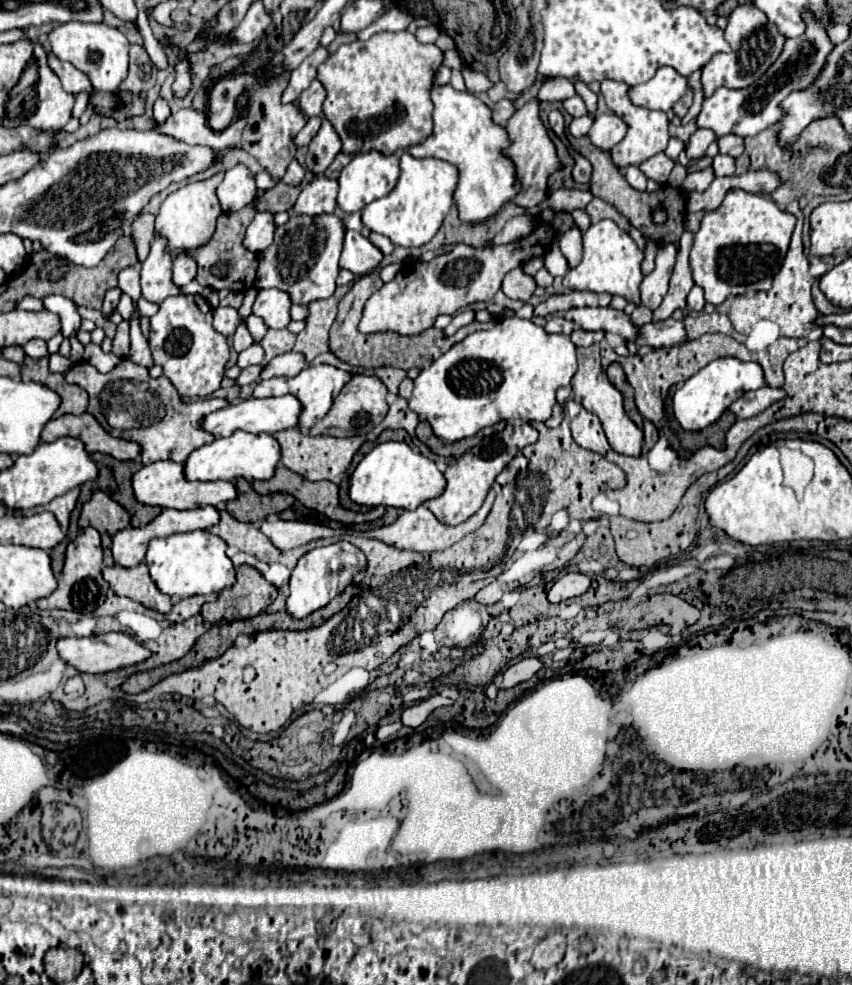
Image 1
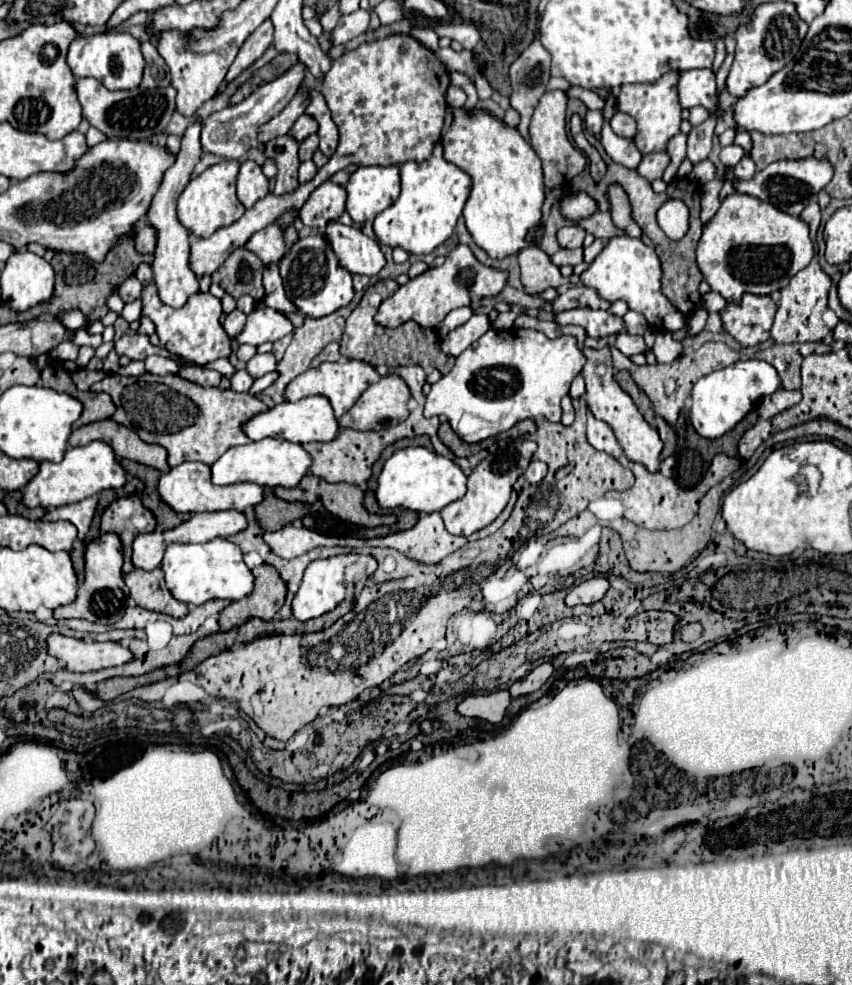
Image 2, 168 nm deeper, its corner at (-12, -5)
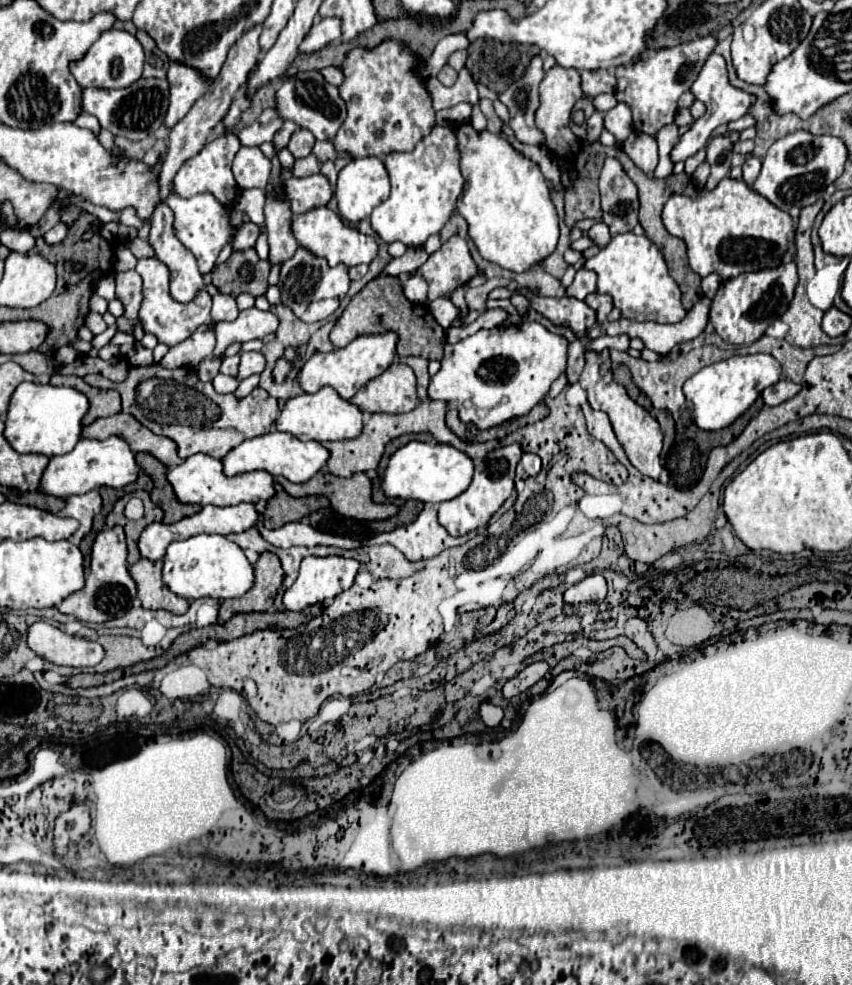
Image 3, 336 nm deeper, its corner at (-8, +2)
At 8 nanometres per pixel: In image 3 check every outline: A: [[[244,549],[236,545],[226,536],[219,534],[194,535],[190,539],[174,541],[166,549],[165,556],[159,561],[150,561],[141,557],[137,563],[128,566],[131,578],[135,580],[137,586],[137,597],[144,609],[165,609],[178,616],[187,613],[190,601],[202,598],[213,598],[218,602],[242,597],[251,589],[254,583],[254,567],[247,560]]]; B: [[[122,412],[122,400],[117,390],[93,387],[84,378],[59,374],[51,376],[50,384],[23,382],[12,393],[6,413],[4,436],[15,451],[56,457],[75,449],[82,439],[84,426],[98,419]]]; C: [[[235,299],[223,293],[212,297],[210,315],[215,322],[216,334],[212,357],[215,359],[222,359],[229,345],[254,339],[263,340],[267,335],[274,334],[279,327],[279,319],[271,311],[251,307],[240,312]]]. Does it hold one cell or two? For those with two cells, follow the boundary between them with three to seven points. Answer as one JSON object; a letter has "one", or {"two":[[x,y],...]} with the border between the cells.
{"A":{"two":[[162,559],[162,581],[173,592],[189,601]]},"B":{"two":[[50,384],[72,386],[86,397],[89,405],[87,412],[81,420],[83,426]]},"C":{"two":[[239,311],[233,320],[221,320],[215,323]]}}

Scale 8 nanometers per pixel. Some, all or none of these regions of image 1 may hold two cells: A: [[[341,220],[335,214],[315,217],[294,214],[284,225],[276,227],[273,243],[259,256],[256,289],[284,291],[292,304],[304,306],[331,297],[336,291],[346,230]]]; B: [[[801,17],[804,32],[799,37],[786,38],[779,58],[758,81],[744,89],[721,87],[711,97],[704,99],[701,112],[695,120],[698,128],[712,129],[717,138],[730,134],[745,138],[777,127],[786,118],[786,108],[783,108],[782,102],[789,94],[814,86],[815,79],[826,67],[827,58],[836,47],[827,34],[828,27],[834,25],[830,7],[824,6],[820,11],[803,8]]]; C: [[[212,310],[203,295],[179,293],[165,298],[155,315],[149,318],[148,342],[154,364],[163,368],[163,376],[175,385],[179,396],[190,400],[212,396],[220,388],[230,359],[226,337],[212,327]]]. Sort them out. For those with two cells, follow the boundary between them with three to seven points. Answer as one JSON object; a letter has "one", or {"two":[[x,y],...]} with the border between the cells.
{"A":"one","B":"one","C":"one"}

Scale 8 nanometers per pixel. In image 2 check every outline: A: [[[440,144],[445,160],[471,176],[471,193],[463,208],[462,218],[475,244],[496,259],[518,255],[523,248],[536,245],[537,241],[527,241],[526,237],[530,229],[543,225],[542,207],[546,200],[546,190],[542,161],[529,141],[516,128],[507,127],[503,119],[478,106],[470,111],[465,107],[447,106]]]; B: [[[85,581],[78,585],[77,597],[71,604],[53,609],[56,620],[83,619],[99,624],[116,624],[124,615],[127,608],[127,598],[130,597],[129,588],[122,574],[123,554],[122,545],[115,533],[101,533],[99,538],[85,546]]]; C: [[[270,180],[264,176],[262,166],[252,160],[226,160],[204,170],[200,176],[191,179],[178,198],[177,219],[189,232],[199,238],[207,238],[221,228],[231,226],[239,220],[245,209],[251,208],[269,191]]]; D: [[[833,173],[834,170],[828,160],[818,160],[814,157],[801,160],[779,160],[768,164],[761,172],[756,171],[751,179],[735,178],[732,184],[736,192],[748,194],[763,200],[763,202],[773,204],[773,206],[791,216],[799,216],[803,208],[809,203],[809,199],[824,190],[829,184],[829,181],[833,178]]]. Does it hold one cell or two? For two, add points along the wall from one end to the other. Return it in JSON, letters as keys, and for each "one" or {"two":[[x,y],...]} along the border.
{"A":"one","B":"one","C":{"two":[[241,161],[235,181],[235,194],[238,201],[245,208]]},"D":"one"}

